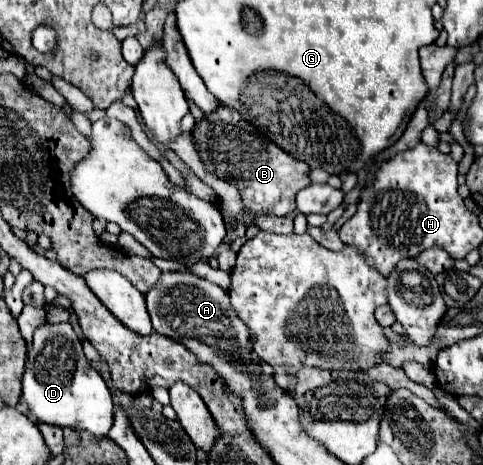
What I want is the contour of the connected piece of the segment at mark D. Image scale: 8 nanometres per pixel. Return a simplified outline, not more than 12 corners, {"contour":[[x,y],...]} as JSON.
{"contour":[[72,322],[42,324],[22,400],[38,424],[112,428],[112,394]]}

